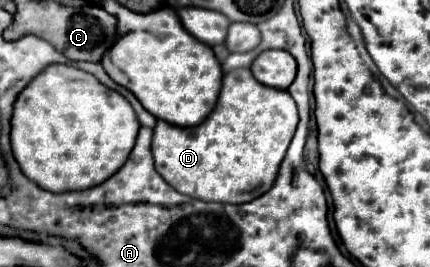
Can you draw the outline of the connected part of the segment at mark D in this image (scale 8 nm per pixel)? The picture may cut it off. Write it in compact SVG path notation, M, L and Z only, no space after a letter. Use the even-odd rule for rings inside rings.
M237 68L223 76L217 106L201 124L181 128L157 120L151 142L155 168L181 194L243 204L269 190L297 122L297 106L287 90L267 88L253 78L249 68Z

